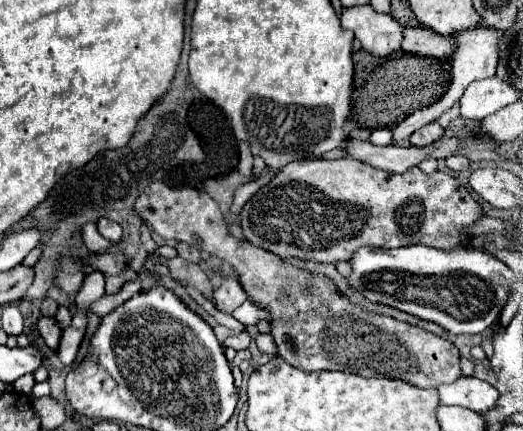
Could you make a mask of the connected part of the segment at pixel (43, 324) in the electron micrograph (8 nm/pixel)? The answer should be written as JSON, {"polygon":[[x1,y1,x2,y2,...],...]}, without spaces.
{"polygon":[[41,317,39,321,37,321,37,331,39,331,39,335,43,337,43,341,45,341,45,345,49,347,49,349,55,349,57,347,57,343,59,343,59,325,55,323,55,319,53,317]]}

